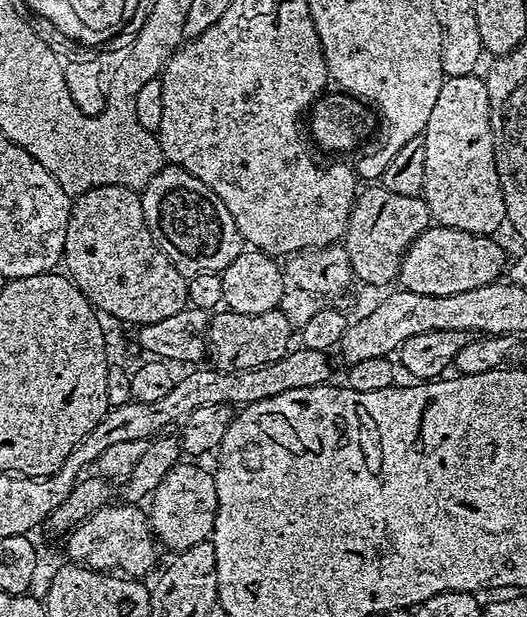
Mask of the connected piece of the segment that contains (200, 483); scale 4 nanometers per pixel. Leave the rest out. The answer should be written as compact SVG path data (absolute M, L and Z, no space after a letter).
M181 462L175 464L170 470L170 474L166 474L166 478L162 478L162 482L158 482L158 486L150 497L150 503L146 508L148 524L152 527L152 534L156 537L161 545L164 544L168 548L172 548L173 553L186 550L190 546L198 546L198 542L209 539L214 530L214 518L218 510L218 490L216 489L216 477L211 471L208 472L204 468L199 468L199 463Z

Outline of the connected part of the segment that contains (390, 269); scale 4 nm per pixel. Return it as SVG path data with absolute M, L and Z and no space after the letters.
M368 186L368 188L357 195L356 201L352 204L352 212L348 216L348 224L344 227L342 237L342 247L344 253L350 258L352 275L357 281L364 284L373 284L380 288L383 284L388 284L397 279L400 274L400 259L404 257L404 252L433 223L432 211L428 209L428 204L424 201L423 195L407 196L406 194L394 194L382 186Z

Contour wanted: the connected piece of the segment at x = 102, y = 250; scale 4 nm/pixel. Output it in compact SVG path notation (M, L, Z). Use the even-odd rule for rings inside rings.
M107 184L86 190L73 199L72 213L66 222L62 268L97 313L113 316L124 324L139 326L162 322L162 318L170 318L170 314L178 314L178 310L189 307L187 279L154 242L142 214L140 192L135 188Z

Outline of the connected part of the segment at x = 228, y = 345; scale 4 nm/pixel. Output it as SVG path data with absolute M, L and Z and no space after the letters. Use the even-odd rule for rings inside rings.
M279 308L266 314L238 314L220 310L208 321L208 351L217 372L241 372L278 362L293 347L294 326ZM293 340L293 341L292 341Z

